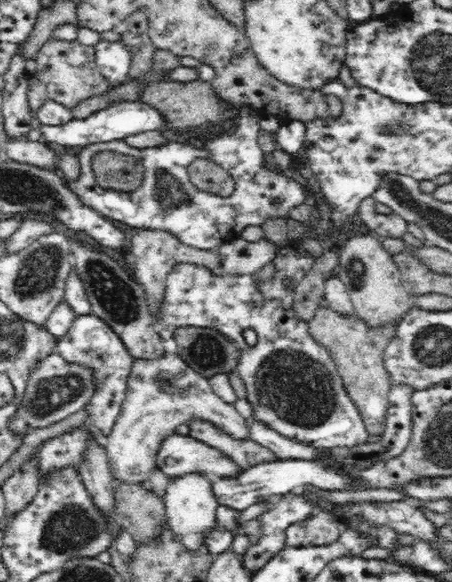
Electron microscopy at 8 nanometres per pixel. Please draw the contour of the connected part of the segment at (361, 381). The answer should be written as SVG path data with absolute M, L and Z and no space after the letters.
M322 300L316 310L316 316L307 323L307 335L331 355L331 360L342 379L344 390L362 413L371 435L381 436L386 429L385 409L392 385L387 371L383 369L381 354L389 340L395 336L404 316L405 314L399 316L395 322L387 322L387 324L372 327L355 312L343 315L331 309Z

